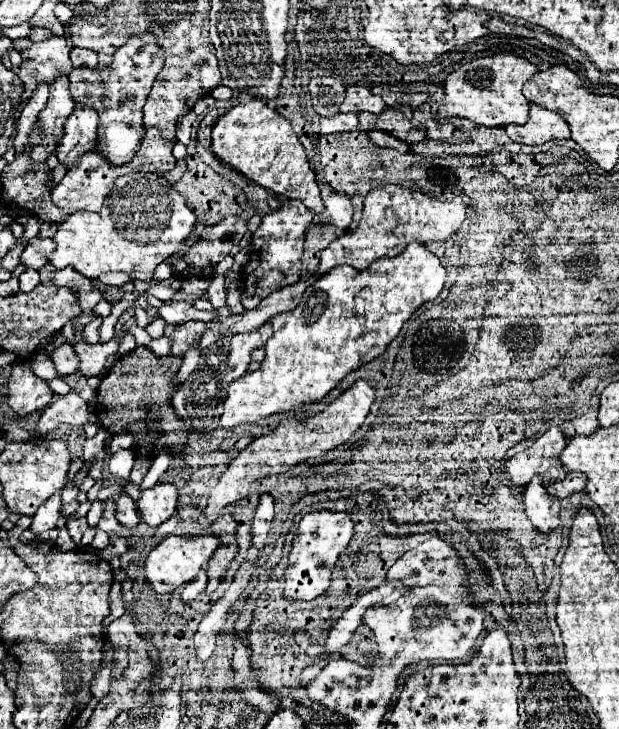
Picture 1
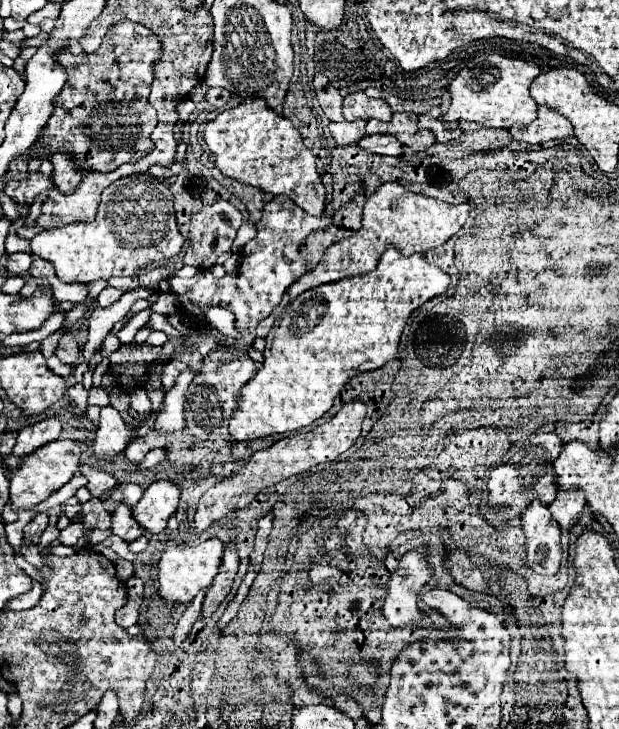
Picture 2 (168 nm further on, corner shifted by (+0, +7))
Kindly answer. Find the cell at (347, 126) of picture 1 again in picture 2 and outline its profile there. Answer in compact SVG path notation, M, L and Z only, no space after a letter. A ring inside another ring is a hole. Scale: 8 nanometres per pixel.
M339 121L339 123L329 123L329 131L337 145L349 145L357 143L365 135L365 121Z

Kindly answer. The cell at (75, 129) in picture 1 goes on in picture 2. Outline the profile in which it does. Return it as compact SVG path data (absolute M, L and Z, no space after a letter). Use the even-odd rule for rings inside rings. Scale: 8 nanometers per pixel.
M57 151L57 153L53 153L53 155L51 155L51 163L53 163L53 167L55 167L55 173L53 173L53 177L51 177L53 183L55 183L55 187L57 187L59 191L63 191L63 193L71 193L71 191L79 185L81 177L83 177L83 169L79 169L79 167L75 165L73 155L67 153L67 151Z

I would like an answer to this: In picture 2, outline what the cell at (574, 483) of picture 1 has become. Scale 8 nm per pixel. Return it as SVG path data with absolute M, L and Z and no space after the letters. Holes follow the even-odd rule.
M559 489L555 501L549 505L549 511L555 517L555 521L561 525L561 529L571 529L579 521L579 515L585 505L587 505L587 501L585 501L585 493L581 493L581 489L577 489L577 491Z

